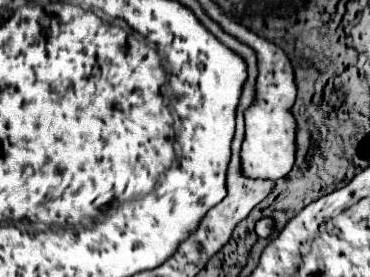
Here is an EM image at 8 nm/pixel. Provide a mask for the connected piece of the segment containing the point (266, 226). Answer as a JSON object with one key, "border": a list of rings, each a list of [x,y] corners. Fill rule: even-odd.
{"border":[[[264,217],[264,219],[260,219],[258,223],[256,223],[256,233],[258,233],[258,237],[270,237],[272,235],[272,229],[274,229],[274,219],[270,219],[270,217]]]}

